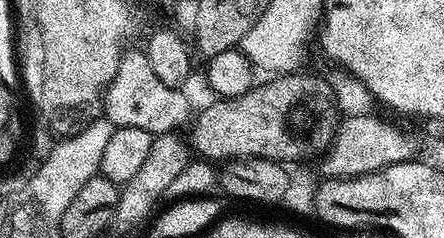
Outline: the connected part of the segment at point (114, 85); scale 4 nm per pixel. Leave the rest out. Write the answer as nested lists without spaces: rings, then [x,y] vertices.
[[[143,50],[132,56],[131,53],[124,55],[119,72],[112,78],[101,101],[101,112],[114,122],[116,128],[136,128],[152,134],[174,133],[183,123],[186,125],[192,115],[191,104],[183,90],[165,86],[165,82],[153,74],[153,66],[149,66],[149,58]]]

